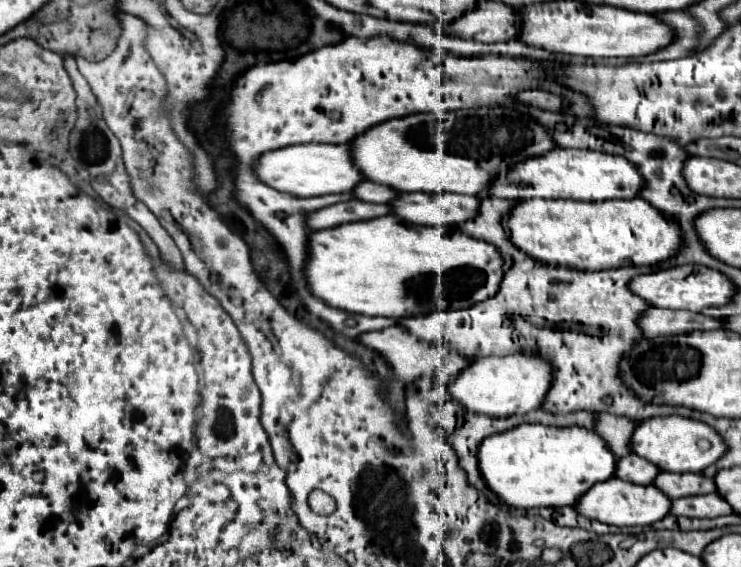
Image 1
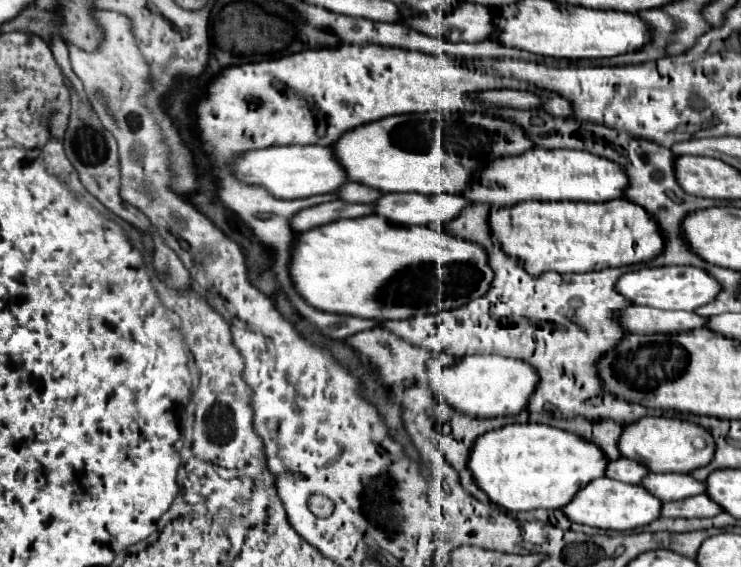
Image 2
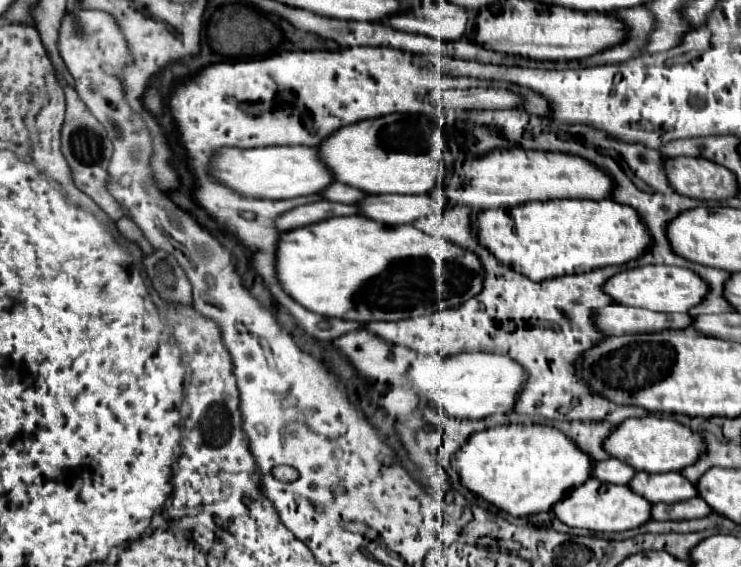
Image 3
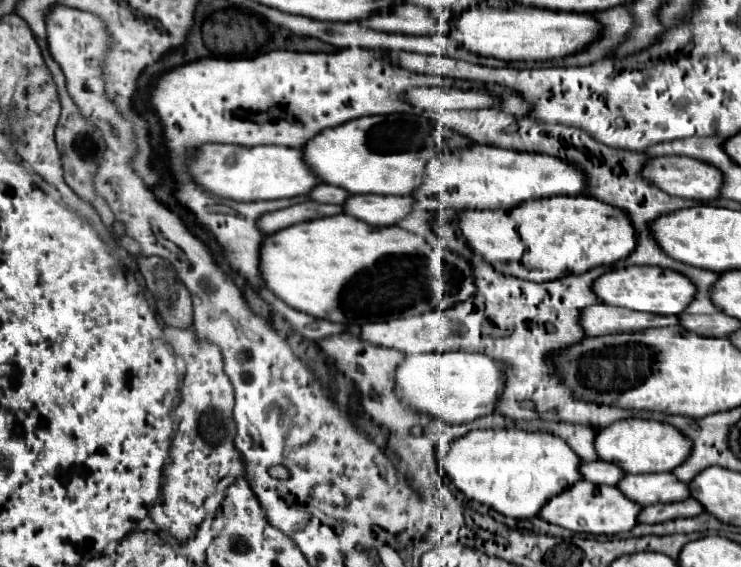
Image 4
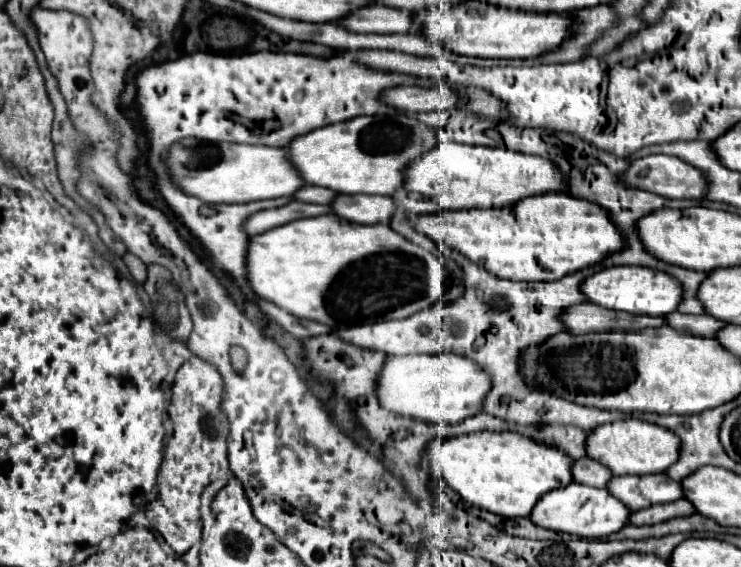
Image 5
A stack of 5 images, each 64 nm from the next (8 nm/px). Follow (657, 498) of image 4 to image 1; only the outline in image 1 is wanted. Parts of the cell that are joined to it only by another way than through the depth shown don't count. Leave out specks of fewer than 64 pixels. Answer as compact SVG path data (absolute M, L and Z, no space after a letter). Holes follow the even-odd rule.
M662 472L652 482L658 490L662 490L670 500L694 494L710 494L714 492L714 480L704 478L702 474L672 474Z

